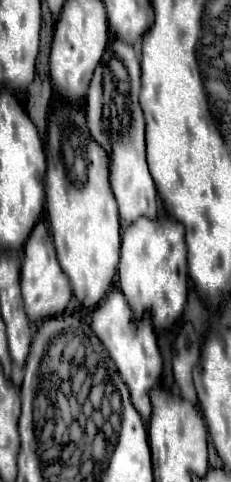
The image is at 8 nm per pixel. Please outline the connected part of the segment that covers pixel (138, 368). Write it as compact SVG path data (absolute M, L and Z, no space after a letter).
M114 285L108 291L108 295L104 297L104 301L92 309L90 327L100 337L100 341L106 345L110 357L114 359L114 363L120 371L120 377L124 379L124 383L130 389L134 407L138 409L138 413L144 419L148 419L150 411L152 411L150 389L154 385L158 385L160 373L162 373L162 357L158 351L152 319L148 319L148 315L142 315L140 319L136 319L136 315L132 315L132 309L128 307L128 301L124 299L122 291Z

